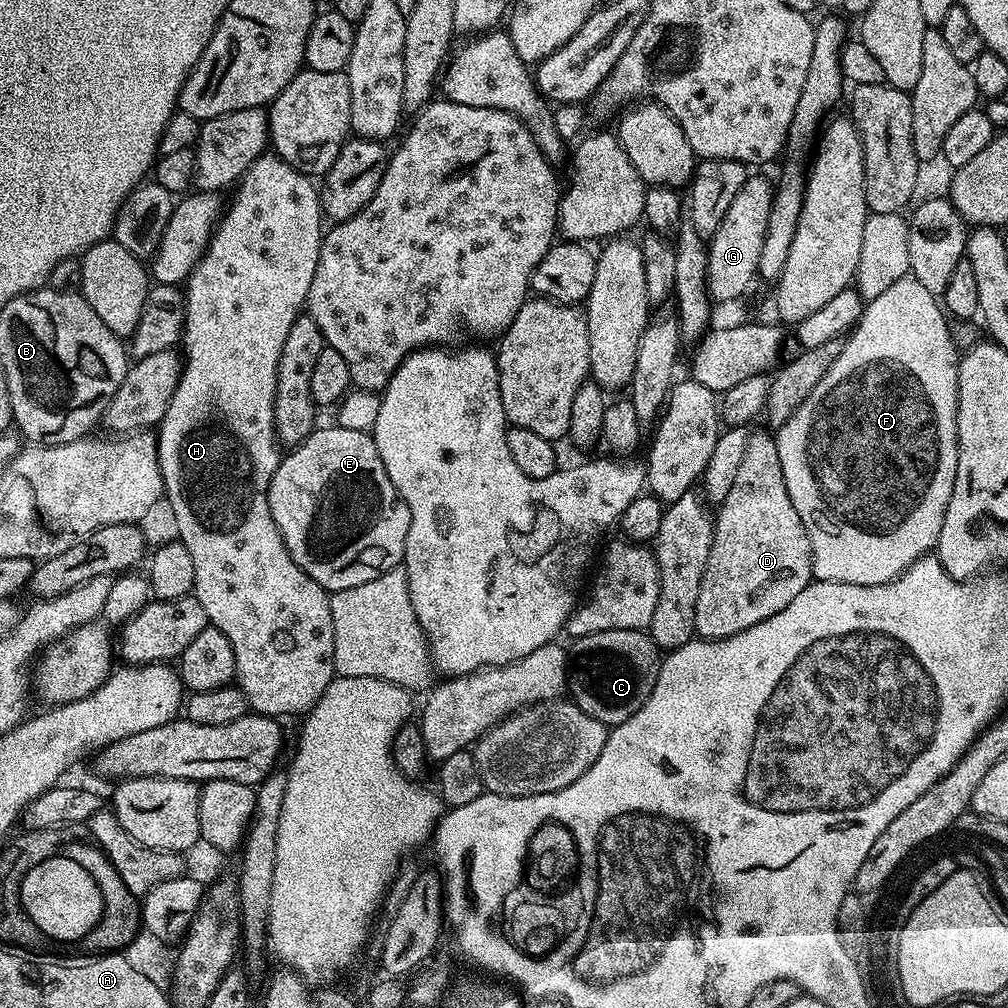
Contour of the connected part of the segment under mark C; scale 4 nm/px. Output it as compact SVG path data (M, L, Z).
M602 630L598 634L582 636L571 641L568 653L568 682L567 695L573 704L578 705L590 718L598 718L606 726L615 726L626 722L650 698L654 690L654 682L658 682L661 649L656 647L651 635L644 630Z

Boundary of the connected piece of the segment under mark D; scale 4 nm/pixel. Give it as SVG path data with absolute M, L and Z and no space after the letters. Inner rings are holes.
M753 431L746 446L746 454L742 457L738 474L735 475L734 486L730 489L730 494L726 495L724 501L718 505L718 511L714 516L714 527L712 529L712 545L710 546L710 562L706 562L706 574L702 574L702 590L698 590L698 606L694 614L696 623L696 636L705 640L725 640L728 636L738 634L742 630L750 630L750 626L758 626L766 618L778 614L778 610L786 610L798 594L811 584L814 577L812 575L812 547L810 538L806 534L806 526L802 526L802 518L798 518L798 510L794 510L794 502L790 502L790 494L786 490L786 478L782 478L782 462L778 462L778 450L776 449L776 437L771 431Z

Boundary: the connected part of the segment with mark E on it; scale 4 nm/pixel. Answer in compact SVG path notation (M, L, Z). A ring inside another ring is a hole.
M339 426L331 427L317 427L301 444L295 445L289 451L292 453L289 456L287 453L281 459L280 465L274 470L272 481L268 487L270 514L282 534L284 545L290 554L290 558L294 558L294 562L298 562L298 566L302 570L306 570L306 574L310 574L310 578L314 578L314 582L318 582L324 587L324 591L329 594L349 590L351 587L360 586L366 582L373 582L380 575L384 575L392 568L400 566L404 559L404 551L406 550L406 534L410 530L410 510L408 509L408 504L396 493L394 482L390 482L390 474L386 474L386 466L378 454L378 446L372 440L371 435L362 430L350 430L349 428L341 428Z

